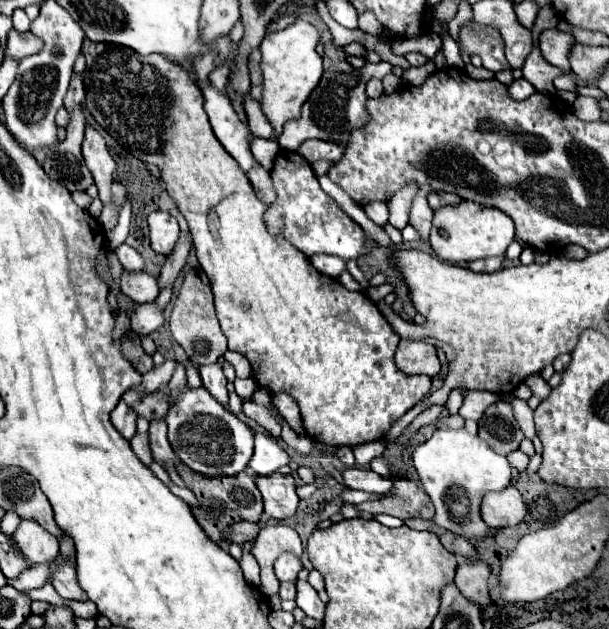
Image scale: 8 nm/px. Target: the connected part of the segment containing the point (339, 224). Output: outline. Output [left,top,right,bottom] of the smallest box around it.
[266,150,368,260]

